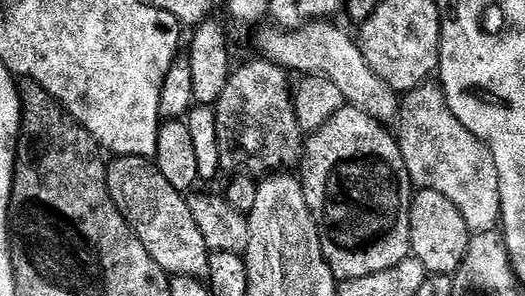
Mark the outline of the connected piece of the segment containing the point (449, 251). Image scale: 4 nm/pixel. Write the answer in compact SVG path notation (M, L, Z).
M418 190L410 207L410 241L412 254L434 276L452 276L465 259L471 230L462 213L441 192Z

